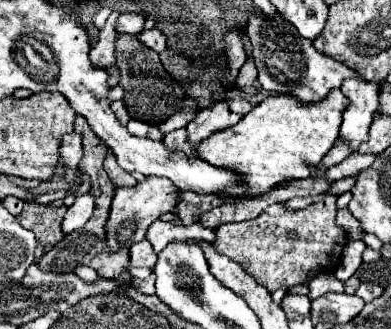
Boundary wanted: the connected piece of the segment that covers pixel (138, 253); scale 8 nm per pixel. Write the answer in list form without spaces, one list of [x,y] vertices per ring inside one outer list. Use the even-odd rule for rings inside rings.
[[[147,238],[141,240],[141,242],[131,244],[129,256],[131,256],[131,266],[149,266],[149,268],[153,268],[155,260],[157,260],[157,254],[153,252],[153,246]]]

